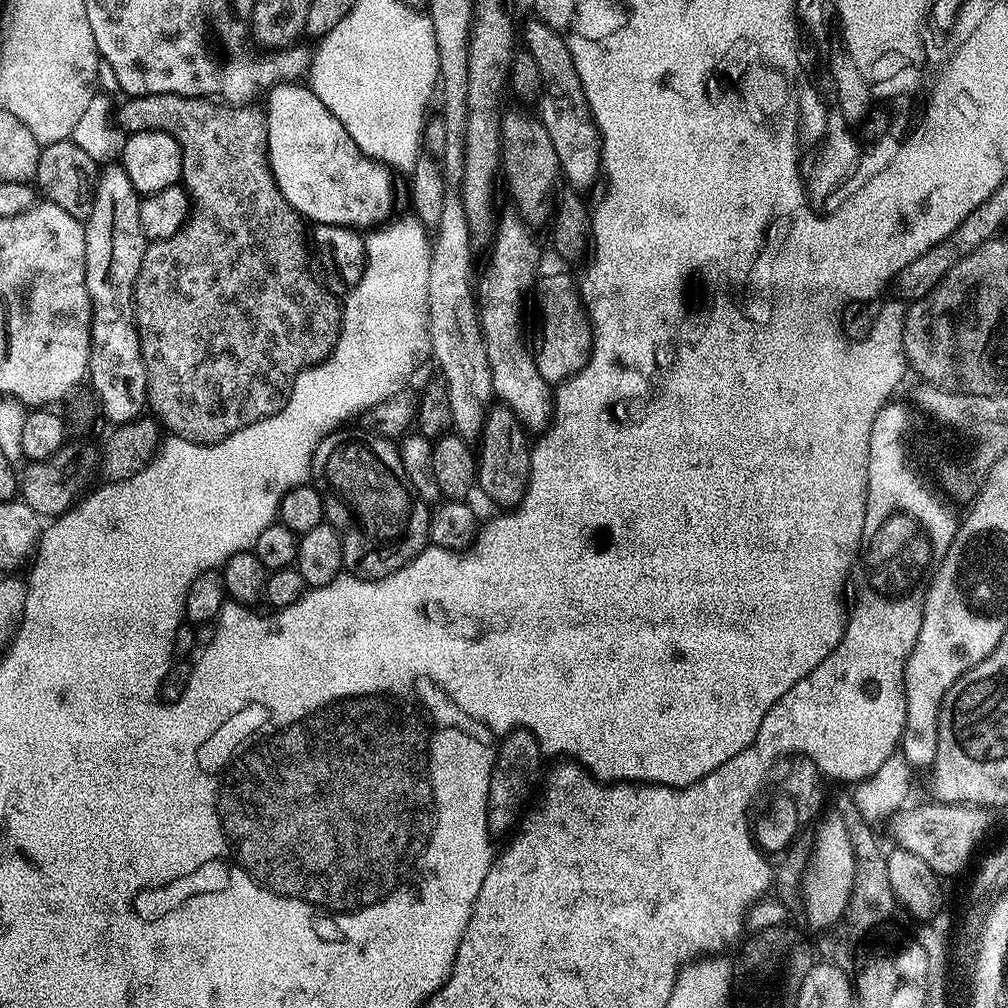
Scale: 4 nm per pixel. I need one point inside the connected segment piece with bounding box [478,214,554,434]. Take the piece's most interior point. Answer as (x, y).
(516, 383)

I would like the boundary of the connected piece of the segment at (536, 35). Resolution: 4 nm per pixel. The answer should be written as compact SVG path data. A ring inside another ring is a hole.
M532 18L532 21L524 28L524 36L522 32L522 44L526 47L527 55L534 58L534 62L538 62L538 74L540 75L540 95L538 97L538 105L540 104L540 112L538 111L538 119L546 126L546 134L550 134L550 142L554 142L554 154L558 154L558 162L560 163L560 171L563 179L569 180L571 187L576 190L585 190L596 179L602 176L602 141L600 131L596 125L596 119L592 117L590 106L586 102L586 94L582 90L582 82L578 78L578 70L574 70L574 62L570 58L570 50L566 46L566 42L557 32L554 31L549 24L545 24L539 18Z

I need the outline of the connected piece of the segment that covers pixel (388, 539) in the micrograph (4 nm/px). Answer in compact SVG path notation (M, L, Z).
M337 430L331 432L330 435L324 437L323 440L320 441L320 445L316 447L316 452L312 455L312 474L311 479L314 481L314 487L318 491L321 492L324 498L324 514L327 520L327 523L331 524L333 528L336 529L340 534L340 541L342 542L342 546L344 547L344 568L350 570L353 568L353 573L359 574L361 577L370 579L370 580L380 580L383 576L392 576L398 571L400 568L403 568L404 565L409 564L413 560L414 557L420 553L423 548L429 547L430 540L428 540L428 532L430 536L430 508L429 505L425 504L424 500L420 495L416 493L416 485L412 483L412 479L408 477L408 471L404 469L404 463L402 462L402 458L400 457L400 449L397 447L395 443L389 437L382 436L378 432L373 432L371 430L365 430L365 432L344 432L345 430Z

